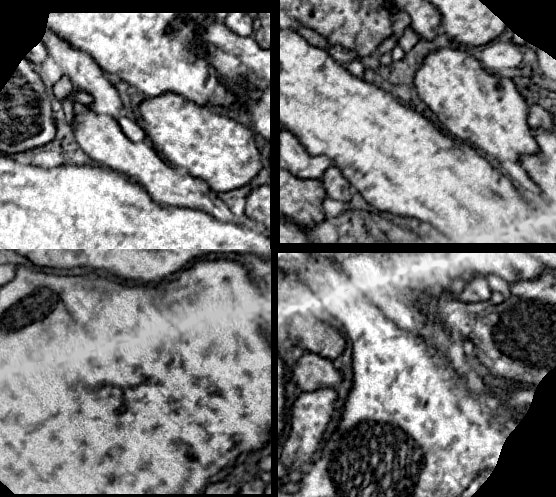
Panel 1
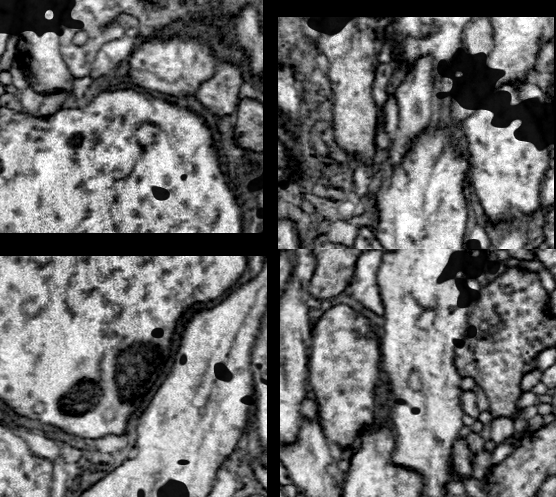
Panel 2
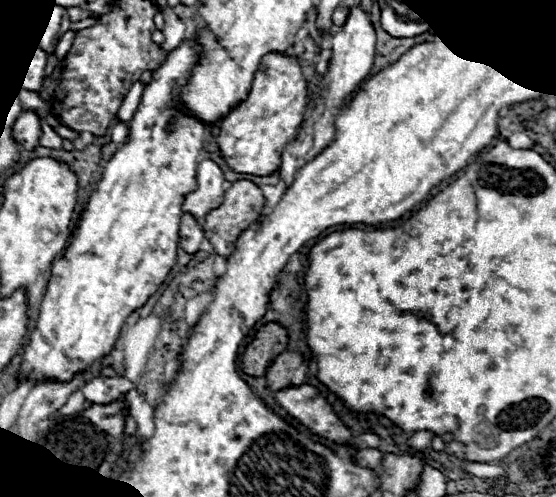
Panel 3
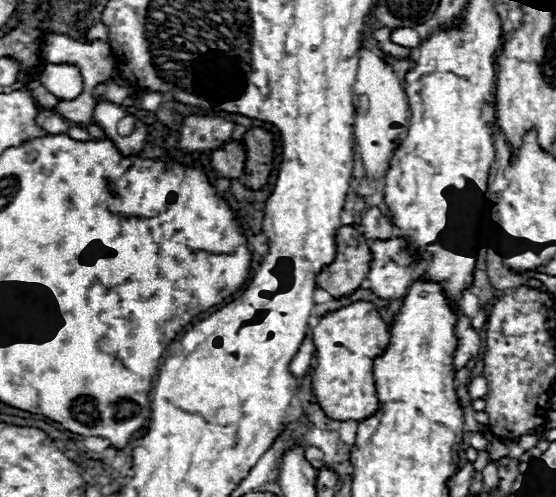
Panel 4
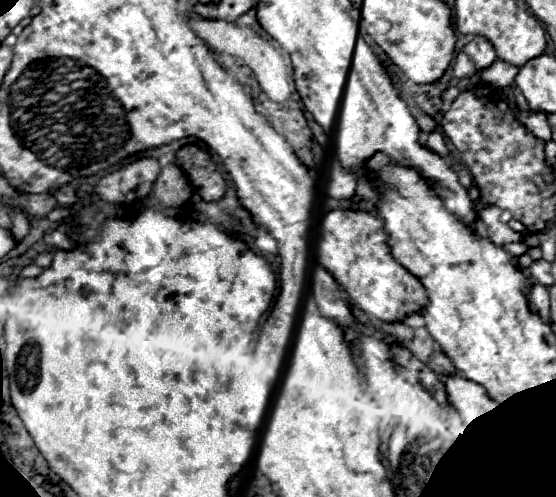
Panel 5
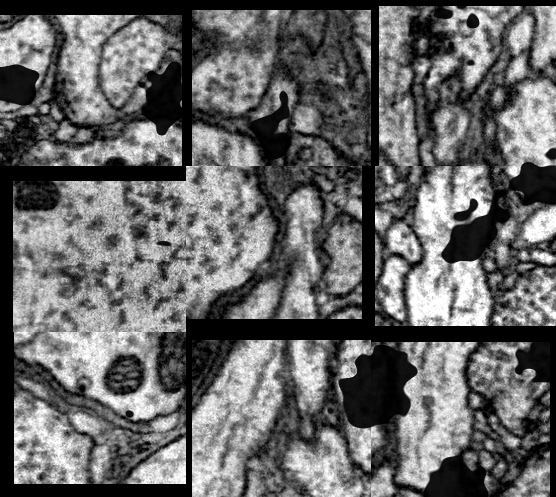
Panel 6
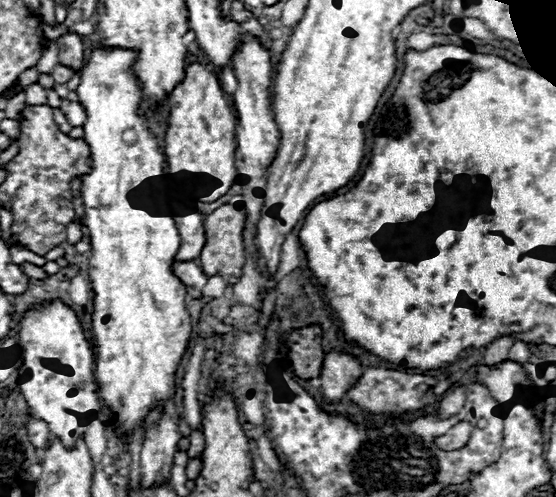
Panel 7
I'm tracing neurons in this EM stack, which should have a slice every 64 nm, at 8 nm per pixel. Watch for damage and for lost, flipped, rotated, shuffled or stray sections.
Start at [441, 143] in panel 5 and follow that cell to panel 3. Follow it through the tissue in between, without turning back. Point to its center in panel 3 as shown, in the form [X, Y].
[119, 132]

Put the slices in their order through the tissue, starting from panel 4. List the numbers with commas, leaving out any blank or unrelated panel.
4, 5, 3, 1, 7, 2, 6

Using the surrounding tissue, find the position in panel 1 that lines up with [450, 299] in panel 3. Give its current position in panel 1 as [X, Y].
[118, 382]

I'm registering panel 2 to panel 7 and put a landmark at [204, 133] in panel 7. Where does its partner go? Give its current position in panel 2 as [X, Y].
[339, 372]

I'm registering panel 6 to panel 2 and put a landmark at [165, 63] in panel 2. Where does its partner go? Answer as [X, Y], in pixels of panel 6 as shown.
[214, 93]

